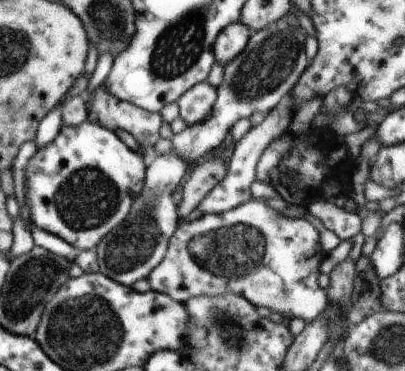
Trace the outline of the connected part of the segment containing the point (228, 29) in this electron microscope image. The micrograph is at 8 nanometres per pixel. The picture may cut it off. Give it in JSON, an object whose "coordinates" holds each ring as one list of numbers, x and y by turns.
{"coordinates":[[240,21,228,24,220,33,218,33,214,42,214,57,215,60,225,66,229,64,235,56,239,56,243,52,251,32,247,26,241,24]]}

